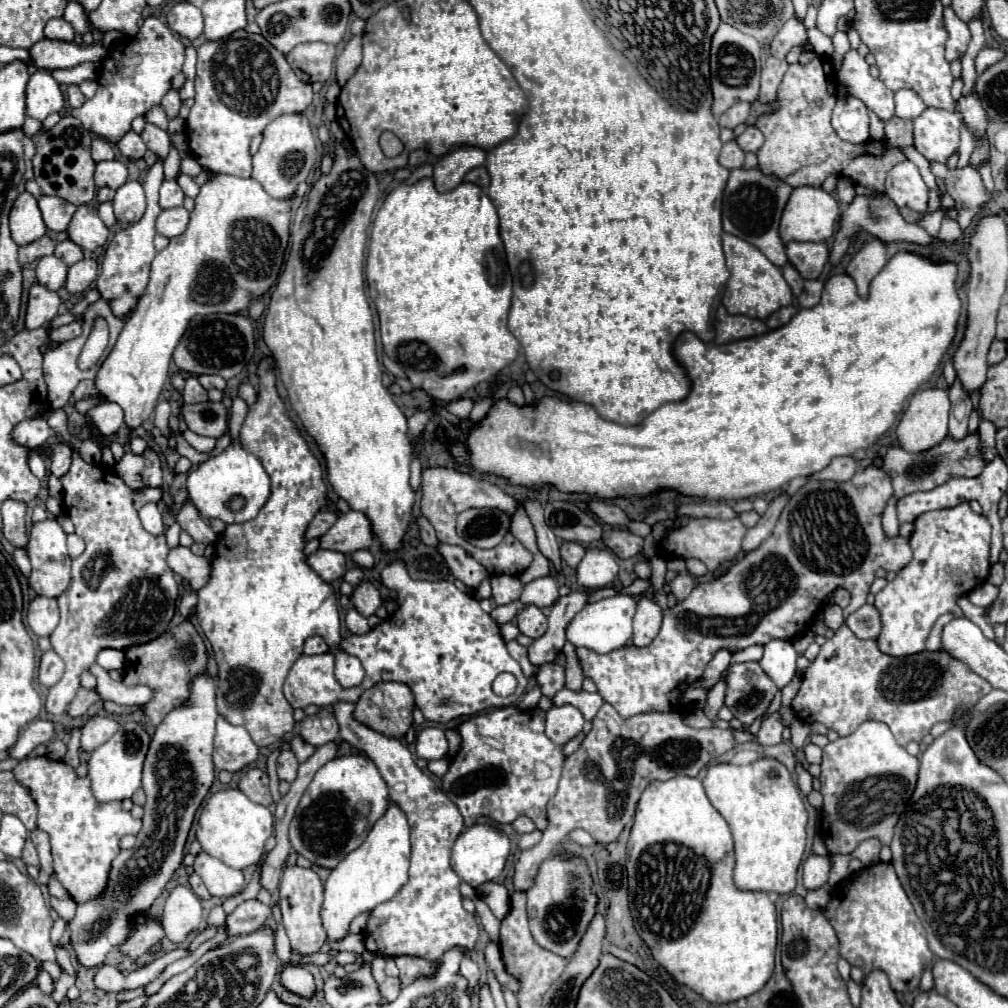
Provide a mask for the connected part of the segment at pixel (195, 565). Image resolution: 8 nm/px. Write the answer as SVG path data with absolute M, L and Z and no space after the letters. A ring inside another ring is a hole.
M178 545L178 547L170 549L168 565L176 575L180 575L182 579L188 579L196 591L208 583L208 577L210 577L208 559L194 555L188 547Z

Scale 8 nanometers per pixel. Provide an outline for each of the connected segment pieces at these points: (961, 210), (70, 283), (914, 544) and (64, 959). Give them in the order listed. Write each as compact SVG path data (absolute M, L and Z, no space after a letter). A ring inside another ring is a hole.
M930 163L930 171L934 177L944 181L946 193L954 199L954 209L958 211L956 221L962 229L966 229L978 217L982 205L990 199L980 173L972 165L948 169L946 163Z
M82 259L68 269L66 291L68 293L84 293L88 291L98 277L98 263L94 259Z
M968 501L918 515L908 541L914 553L912 561L898 571L894 581L876 593L874 601L882 619L882 631L876 639L878 649L892 657L924 651L930 629L940 615L952 613L954 617L964 617L958 599L982 585L990 573L990 523L984 515L974 513Z
M56 945L56 957L58 957L58 965L60 965L66 973L74 975L74 967L72 967L72 963L70 963L70 955L68 955L68 951L66 951L64 947Z

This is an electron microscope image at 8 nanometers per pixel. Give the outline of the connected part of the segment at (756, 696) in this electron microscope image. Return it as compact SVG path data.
M758 661L730 665L724 681L724 705L744 725L752 725L760 715L764 715L778 691L778 687L772 683L772 679L768 679Z

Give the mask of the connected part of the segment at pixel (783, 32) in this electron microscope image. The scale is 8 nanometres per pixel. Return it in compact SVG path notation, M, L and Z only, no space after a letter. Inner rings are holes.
M794 15L792 19L788 19L788 23L782 25L782 29L776 33L774 41L770 43L770 53L776 57L776 59L784 59L786 53L792 49L792 47L808 47L810 41L808 41L808 35L806 35L806 25Z

